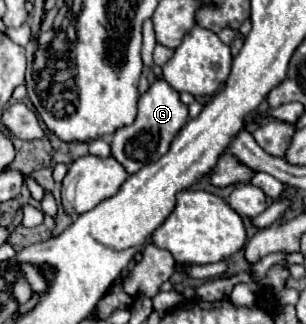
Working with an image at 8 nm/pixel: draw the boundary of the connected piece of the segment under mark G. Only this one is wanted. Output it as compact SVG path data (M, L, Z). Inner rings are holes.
M156 78L138 100L138 116L134 124L114 132L110 144L112 156L126 168L128 174L134 174L142 166L152 164L160 156L164 156L170 148L170 142L186 122L188 122L188 108L180 102L180 94L164 78Z

